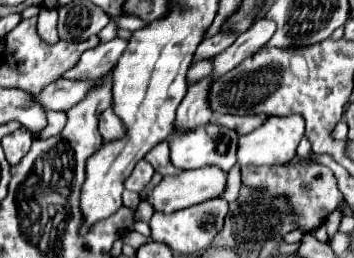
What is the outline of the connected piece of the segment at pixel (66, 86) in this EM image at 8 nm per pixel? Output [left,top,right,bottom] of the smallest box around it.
[31,79,97,111]

